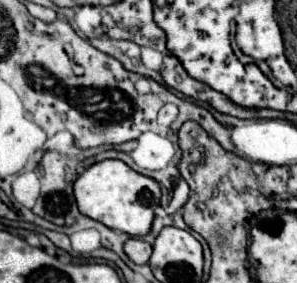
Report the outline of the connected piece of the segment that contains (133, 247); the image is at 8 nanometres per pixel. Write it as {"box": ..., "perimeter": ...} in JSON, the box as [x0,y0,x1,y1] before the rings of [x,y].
{"box":[124,238,152,264],"perimeter":[[[130,238],[124,244],[124,252],[128,254],[128,258],[134,264],[148,264],[150,254],[152,254],[152,246],[148,242],[144,242],[142,238]]]}

